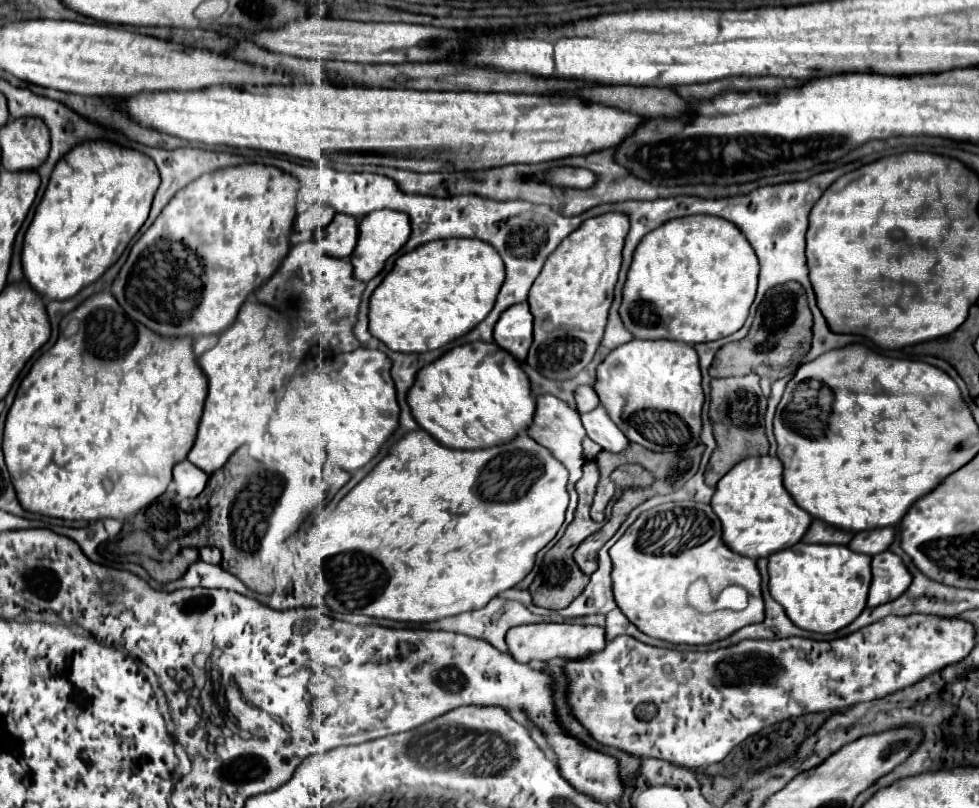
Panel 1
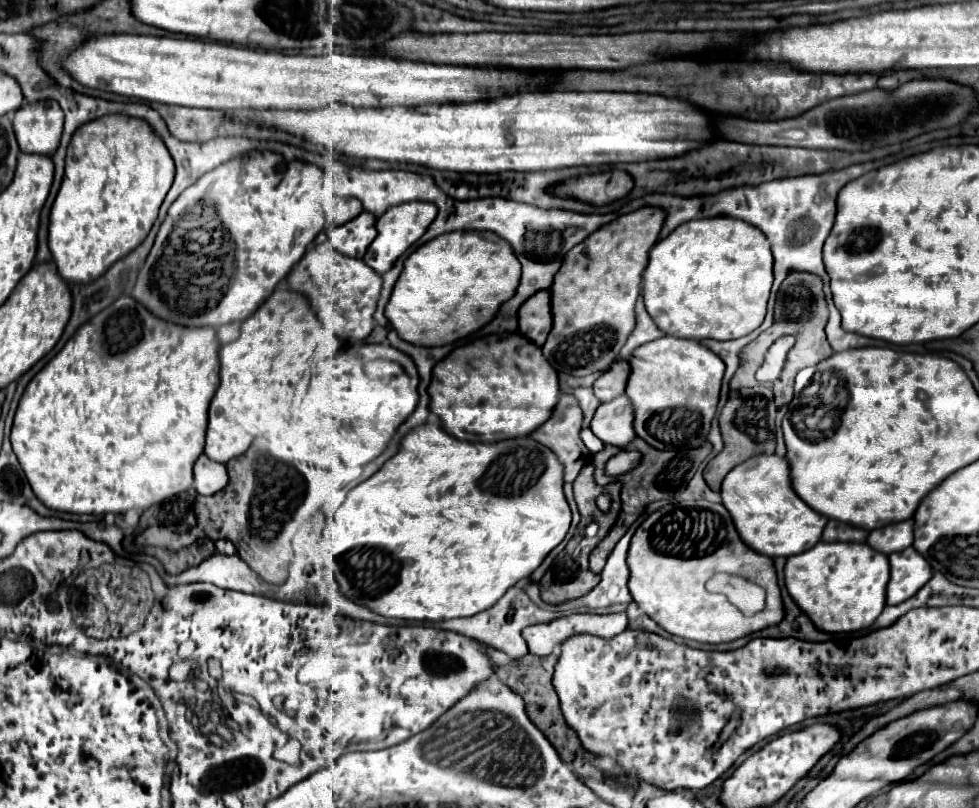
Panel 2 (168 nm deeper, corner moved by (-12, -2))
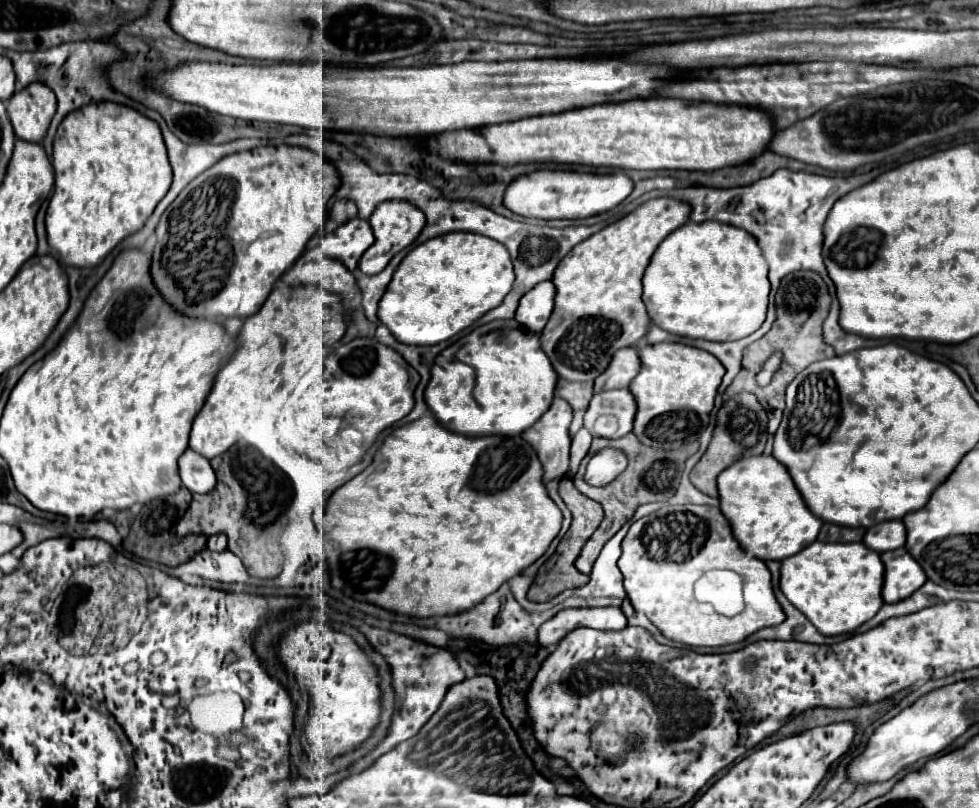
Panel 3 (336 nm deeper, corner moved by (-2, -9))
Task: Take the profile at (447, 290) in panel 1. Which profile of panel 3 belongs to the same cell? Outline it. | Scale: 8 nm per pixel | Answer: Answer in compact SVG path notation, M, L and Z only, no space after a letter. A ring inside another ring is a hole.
M450 232L416 246L404 256L404 260L400 262L400 266L392 276L392 282L386 288L386 294L380 300L378 320L402 344L434 346L444 340L450 340L452 336L468 328L472 322L482 318L488 310L496 308L510 292L512 282L514 282L512 262L508 250L500 242L480 234Z

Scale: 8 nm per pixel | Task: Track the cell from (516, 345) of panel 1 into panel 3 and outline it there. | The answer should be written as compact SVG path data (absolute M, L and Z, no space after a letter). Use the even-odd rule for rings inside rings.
M546 280L520 298L514 320L524 328L528 328L532 334L540 334L540 330L548 322L552 308L554 308L554 284Z

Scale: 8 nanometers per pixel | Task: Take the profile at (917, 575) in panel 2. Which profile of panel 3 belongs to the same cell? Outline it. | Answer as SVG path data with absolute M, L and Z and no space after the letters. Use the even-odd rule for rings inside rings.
M890 550L890 554L880 554L884 562L884 588L882 598L886 604L894 604L898 600L908 598L912 592L916 592L924 582L926 574L906 554L906 550Z

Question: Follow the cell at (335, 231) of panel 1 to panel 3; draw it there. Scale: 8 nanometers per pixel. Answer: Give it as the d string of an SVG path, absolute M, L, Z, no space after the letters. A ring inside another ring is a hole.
M352 218L350 222L328 232L320 240L320 248L328 258L342 262L350 272L356 270L362 254L374 244L372 228L362 218Z

